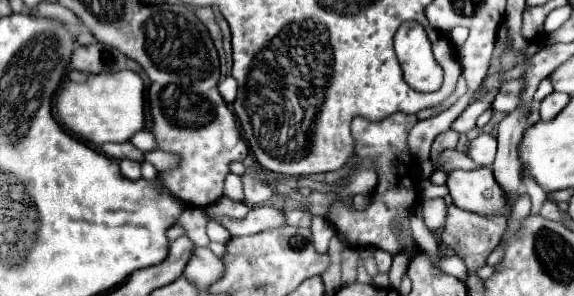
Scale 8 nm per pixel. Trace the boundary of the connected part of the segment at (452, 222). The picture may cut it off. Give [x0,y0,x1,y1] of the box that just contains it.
[440,206,506,272]

